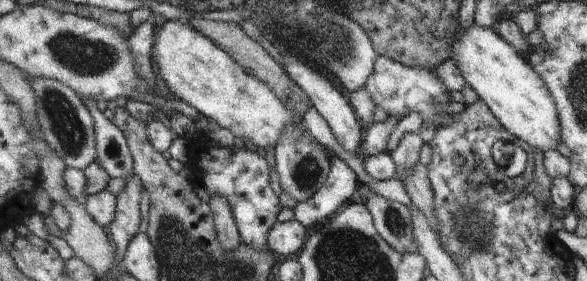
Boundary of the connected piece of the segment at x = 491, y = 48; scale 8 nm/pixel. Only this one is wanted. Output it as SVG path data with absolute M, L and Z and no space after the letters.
M475 24L461 36L457 32L449 46L452 52L450 57L455 61L464 84L475 90L489 112L509 134L543 153L562 147L560 124L553 99L541 77L537 76L524 56L517 54L490 27L481 28Z

